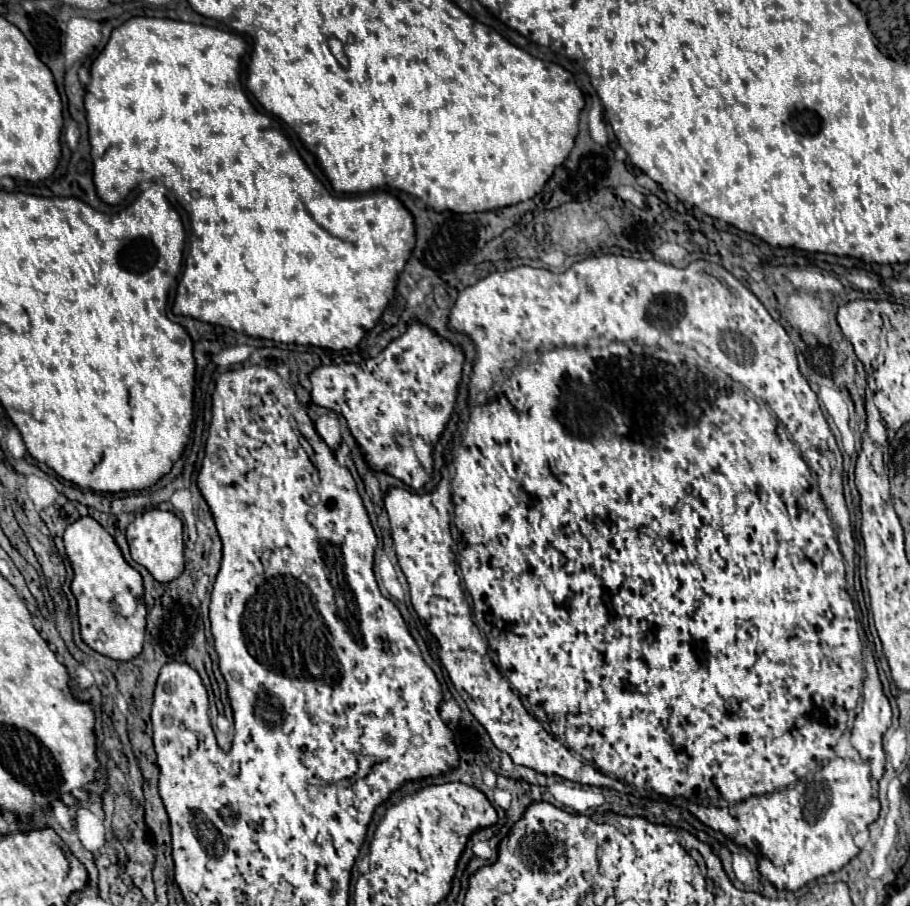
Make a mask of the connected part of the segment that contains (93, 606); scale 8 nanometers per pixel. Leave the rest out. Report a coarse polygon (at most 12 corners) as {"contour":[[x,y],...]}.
{"contour":[[92,517],[64,531],[82,641],[142,651],[142,577]]}

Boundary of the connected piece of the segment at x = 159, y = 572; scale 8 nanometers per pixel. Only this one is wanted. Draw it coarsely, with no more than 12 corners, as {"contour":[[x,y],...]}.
{"contour":[[152,509],[126,529],[130,555],[160,583],[184,571],[182,521]]}

